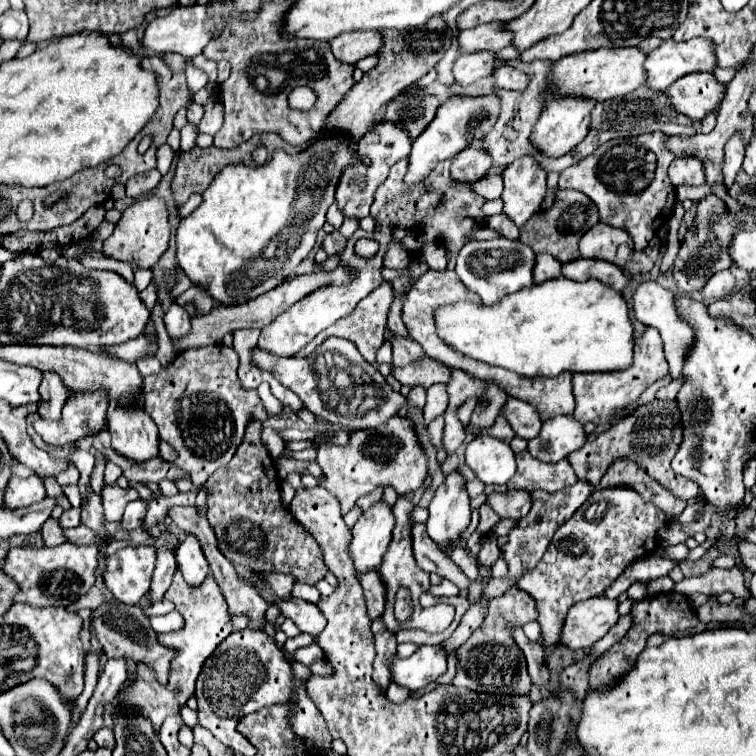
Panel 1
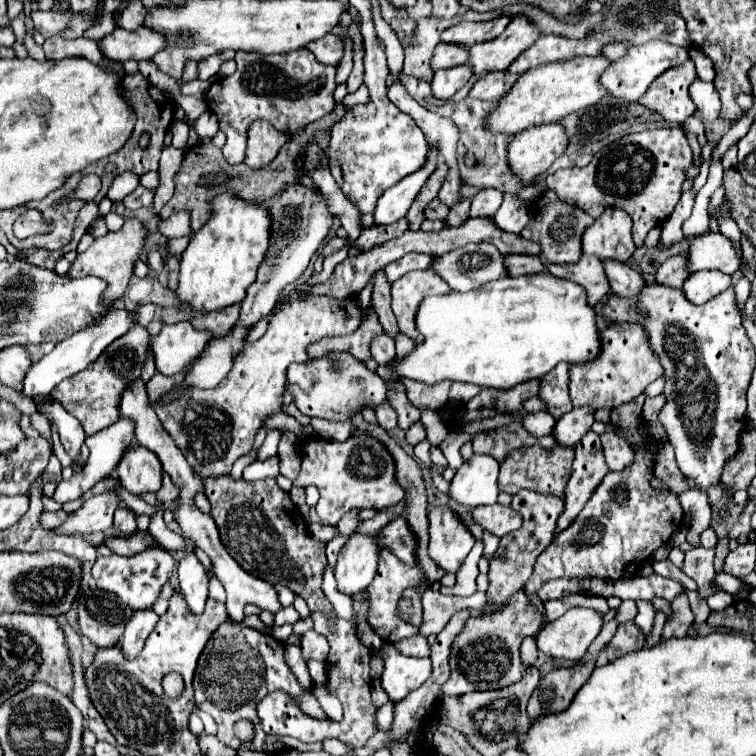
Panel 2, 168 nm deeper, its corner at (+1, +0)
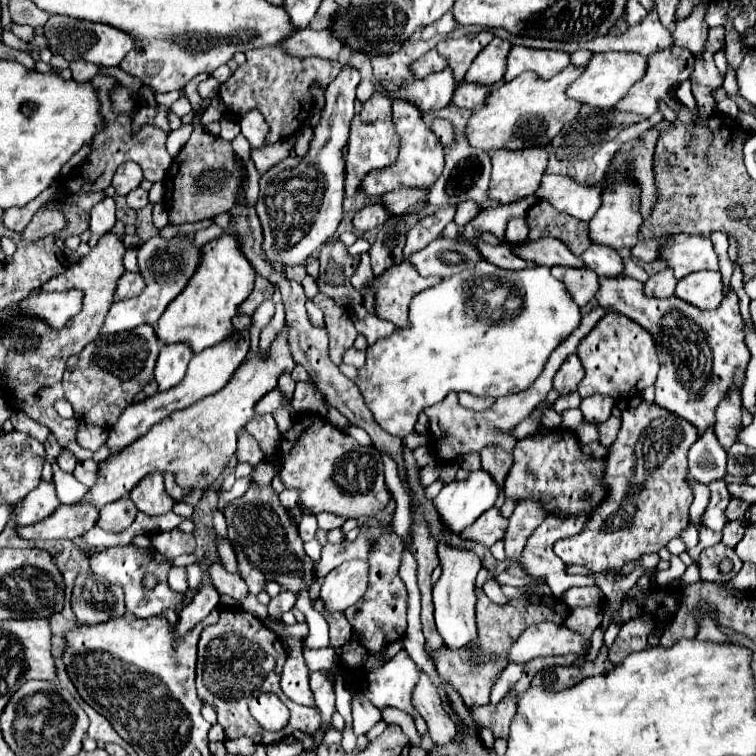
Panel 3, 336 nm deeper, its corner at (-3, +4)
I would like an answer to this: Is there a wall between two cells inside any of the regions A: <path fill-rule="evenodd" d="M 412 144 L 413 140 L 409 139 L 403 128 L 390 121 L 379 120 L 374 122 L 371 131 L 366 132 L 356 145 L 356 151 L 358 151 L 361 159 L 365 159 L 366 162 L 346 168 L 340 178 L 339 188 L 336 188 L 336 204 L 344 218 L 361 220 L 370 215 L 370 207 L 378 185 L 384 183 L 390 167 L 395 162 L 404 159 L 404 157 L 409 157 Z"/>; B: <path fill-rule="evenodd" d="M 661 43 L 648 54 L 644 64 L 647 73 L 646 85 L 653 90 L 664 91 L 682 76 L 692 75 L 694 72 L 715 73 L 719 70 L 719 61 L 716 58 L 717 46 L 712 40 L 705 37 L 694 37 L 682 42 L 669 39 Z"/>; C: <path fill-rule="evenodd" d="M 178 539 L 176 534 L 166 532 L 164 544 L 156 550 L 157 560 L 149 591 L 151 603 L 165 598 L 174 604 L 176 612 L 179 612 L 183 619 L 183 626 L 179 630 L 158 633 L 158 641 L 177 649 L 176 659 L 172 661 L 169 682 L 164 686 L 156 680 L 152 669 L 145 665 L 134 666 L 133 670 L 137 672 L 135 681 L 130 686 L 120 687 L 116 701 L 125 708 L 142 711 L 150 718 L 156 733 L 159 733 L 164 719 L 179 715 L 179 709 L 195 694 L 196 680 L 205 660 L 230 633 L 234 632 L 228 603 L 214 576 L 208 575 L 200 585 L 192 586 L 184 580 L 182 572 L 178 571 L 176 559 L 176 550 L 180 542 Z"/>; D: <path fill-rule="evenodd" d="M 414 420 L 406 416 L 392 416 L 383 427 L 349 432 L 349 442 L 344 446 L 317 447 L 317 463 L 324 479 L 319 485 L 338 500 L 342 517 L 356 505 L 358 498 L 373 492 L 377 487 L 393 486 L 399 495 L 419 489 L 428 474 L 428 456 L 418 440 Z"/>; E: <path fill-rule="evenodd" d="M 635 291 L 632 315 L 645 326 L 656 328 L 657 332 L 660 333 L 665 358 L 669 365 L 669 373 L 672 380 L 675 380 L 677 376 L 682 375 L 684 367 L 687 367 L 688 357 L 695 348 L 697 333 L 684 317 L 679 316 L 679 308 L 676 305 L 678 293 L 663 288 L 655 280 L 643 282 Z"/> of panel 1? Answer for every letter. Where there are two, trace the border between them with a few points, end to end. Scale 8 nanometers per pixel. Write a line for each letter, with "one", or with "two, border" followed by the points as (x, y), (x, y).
A: one
B: one
C: two, border (177, 571), (172, 576), (170, 585), (163, 593), (163, 597)
D: one
E: one

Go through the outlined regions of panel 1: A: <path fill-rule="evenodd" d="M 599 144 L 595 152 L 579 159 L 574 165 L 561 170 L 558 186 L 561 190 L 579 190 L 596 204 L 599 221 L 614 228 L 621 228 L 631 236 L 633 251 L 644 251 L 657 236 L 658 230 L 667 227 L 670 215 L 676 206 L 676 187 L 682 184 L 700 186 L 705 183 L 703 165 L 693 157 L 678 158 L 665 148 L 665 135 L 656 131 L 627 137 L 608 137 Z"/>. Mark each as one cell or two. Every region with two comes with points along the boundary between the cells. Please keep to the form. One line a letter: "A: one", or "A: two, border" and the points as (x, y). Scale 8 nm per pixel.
A: two, border (677, 157), (669, 164), (666, 170), (668, 179), (675, 187)

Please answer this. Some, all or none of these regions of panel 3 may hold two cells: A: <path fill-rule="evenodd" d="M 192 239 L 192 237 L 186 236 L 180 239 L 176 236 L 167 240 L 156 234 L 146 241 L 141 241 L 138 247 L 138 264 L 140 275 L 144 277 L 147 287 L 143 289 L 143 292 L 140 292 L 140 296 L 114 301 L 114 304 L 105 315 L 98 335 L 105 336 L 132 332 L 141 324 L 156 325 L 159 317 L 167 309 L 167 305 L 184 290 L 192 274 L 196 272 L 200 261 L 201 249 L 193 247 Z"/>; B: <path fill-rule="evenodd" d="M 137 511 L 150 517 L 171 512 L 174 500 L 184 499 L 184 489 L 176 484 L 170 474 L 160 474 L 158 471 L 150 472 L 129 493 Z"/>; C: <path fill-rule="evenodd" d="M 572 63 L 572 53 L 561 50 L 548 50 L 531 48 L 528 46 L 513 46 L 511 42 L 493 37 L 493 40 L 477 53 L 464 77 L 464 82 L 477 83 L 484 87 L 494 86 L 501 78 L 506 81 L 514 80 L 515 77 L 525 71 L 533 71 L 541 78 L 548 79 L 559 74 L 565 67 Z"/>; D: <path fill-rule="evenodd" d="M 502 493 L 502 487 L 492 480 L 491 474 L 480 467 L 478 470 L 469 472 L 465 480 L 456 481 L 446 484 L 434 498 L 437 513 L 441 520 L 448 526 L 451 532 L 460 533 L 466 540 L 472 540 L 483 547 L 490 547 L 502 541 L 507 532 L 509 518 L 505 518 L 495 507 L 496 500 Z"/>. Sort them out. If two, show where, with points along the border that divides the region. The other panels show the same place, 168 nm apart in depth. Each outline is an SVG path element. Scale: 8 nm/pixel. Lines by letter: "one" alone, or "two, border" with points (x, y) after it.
A: one
B: two, border (164, 474), (164, 488), (175, 499)
C: two, border (512, 45), (506, 55), (504, 77)
D: two, border (494, 507), (489, 507), (460, 533)

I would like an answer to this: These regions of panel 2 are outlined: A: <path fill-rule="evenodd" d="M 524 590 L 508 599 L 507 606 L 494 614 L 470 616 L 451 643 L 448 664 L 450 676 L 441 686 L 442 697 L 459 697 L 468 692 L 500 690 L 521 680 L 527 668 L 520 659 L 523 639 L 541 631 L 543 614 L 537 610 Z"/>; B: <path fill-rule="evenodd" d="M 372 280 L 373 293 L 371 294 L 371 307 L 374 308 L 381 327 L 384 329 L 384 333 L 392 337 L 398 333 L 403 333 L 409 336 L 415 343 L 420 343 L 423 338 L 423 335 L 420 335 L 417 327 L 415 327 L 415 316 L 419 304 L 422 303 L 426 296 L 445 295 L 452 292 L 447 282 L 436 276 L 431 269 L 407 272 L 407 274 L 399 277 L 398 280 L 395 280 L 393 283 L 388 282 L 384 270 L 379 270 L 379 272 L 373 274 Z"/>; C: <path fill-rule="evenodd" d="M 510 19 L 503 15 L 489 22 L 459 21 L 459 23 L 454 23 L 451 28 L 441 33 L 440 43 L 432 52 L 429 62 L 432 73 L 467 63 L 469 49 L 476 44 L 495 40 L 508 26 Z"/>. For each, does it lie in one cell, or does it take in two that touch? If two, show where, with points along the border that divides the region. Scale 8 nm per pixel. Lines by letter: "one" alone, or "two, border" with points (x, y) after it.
A: one
B: two, border (390, 283), (391, 308), (395, 316), (398, 332)
C: two, border (440, 43), (452, 43), (468, 49)

